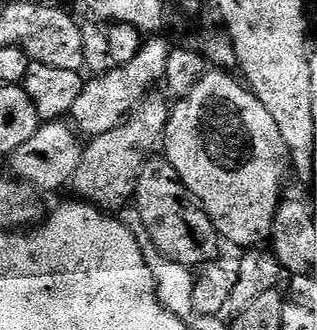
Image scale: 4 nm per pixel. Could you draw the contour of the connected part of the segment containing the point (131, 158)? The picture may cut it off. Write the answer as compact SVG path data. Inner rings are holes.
M151 90L116 130L93 137L82 149L80 166L72 181L72 189L78 195L75 197L104 212L121 213L133 201L140 170L152 158L150 151L163 143L171 111L171 101L166 101L158 90Z

